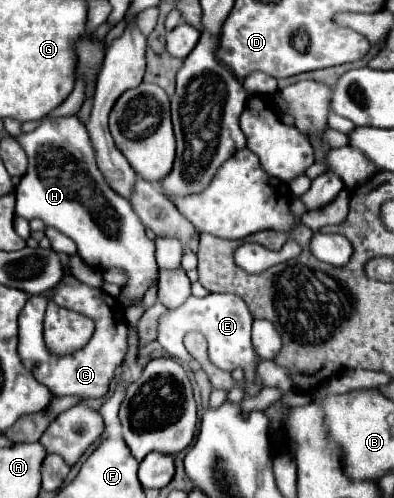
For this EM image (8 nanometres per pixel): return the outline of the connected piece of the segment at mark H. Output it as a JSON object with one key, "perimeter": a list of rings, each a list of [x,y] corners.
{"perimeter":[[[76,116],[68,118],[52,118],[42,120],[42,124],[30,132],[16,138],[20,146],[28,154],[28,172],[22,176],[18,188],[16,188],[16,216],[22,216],[26,220],[40,218],[46,226],[58,228],[62,234],[70,236],[78,246],[78,256],[92,268],[108,270],[114,266],[120,266],[128,272],[128,282],[124,286],[124,292],[128,298],[138,298],[146,294],[146,286],[158,278],[158,268],[154,262],[154,242],[148,238],[144,224],[134,214],[128,200],[114,194],[110,186],[106,186],[96,162],[94,162],[94,148],[90,142],[90,136],[84,128],[84,124]]]}

